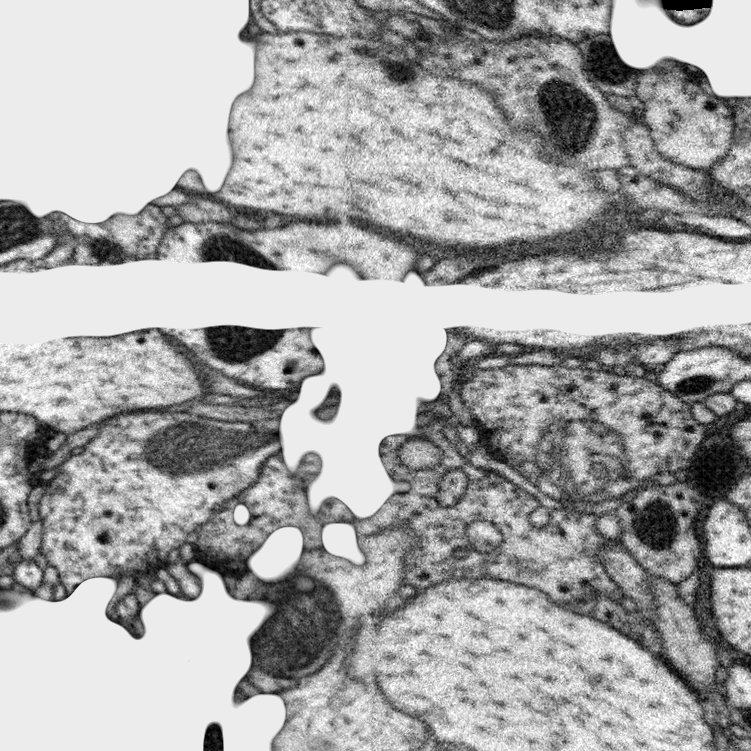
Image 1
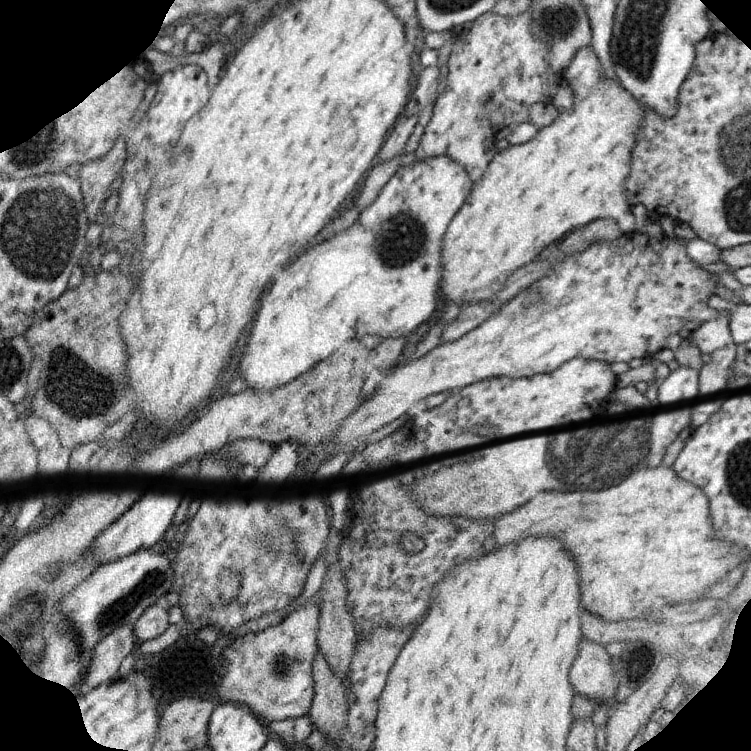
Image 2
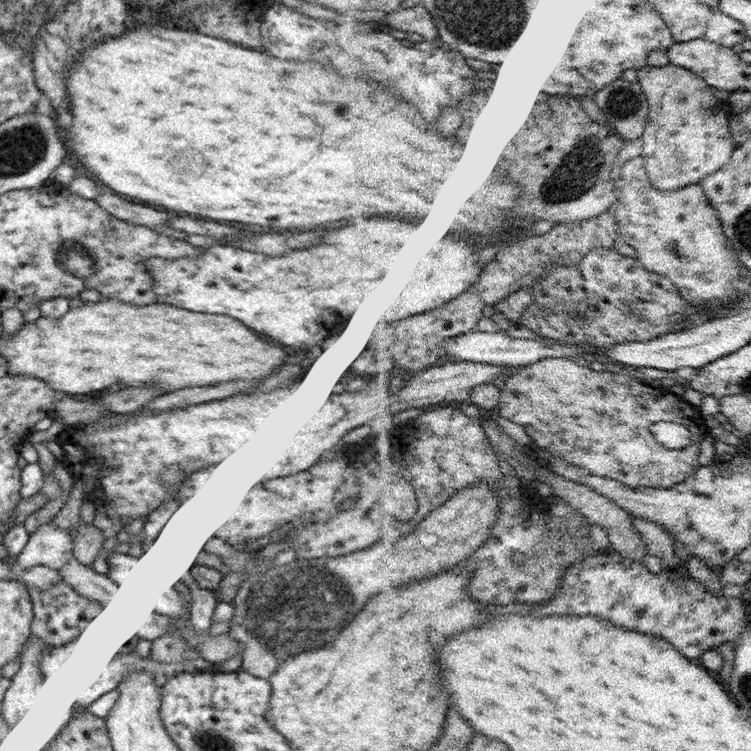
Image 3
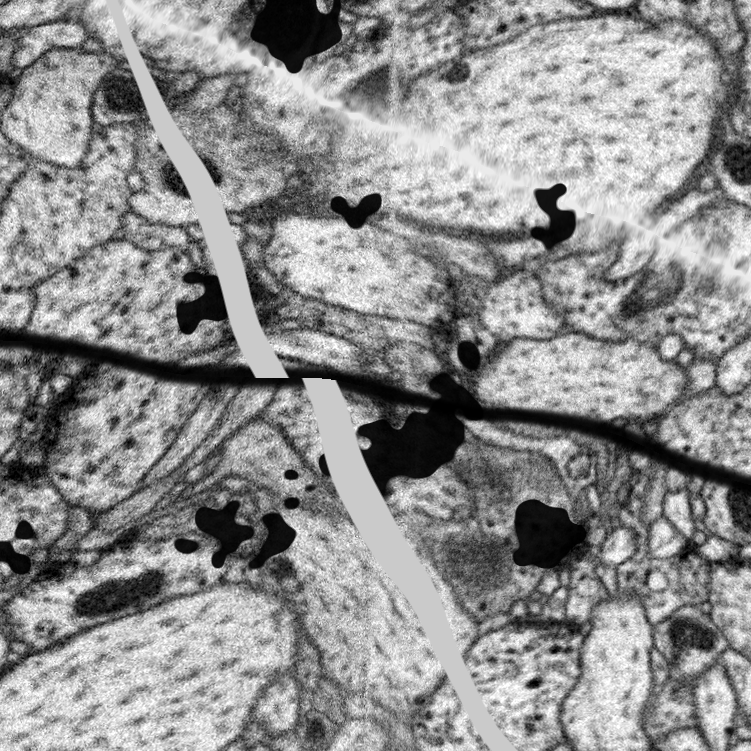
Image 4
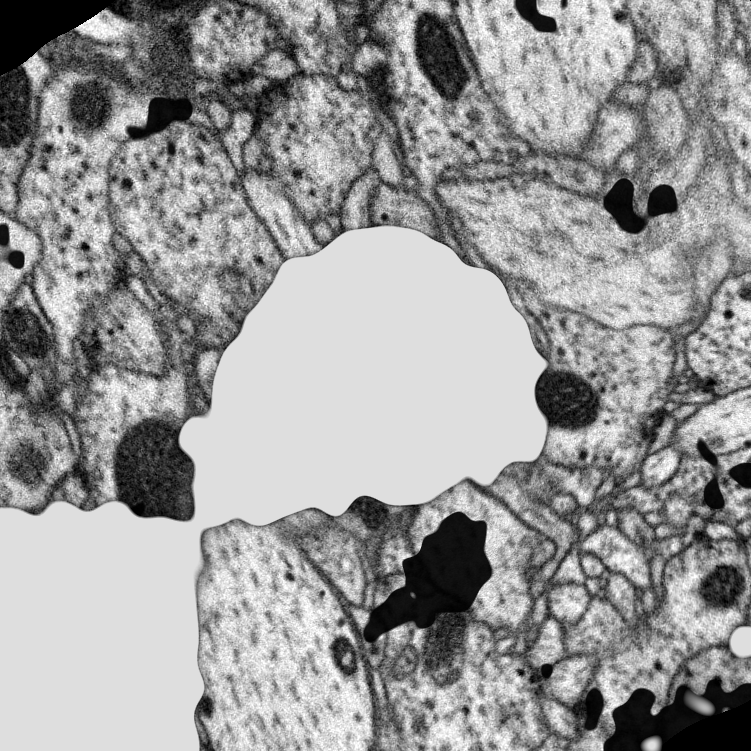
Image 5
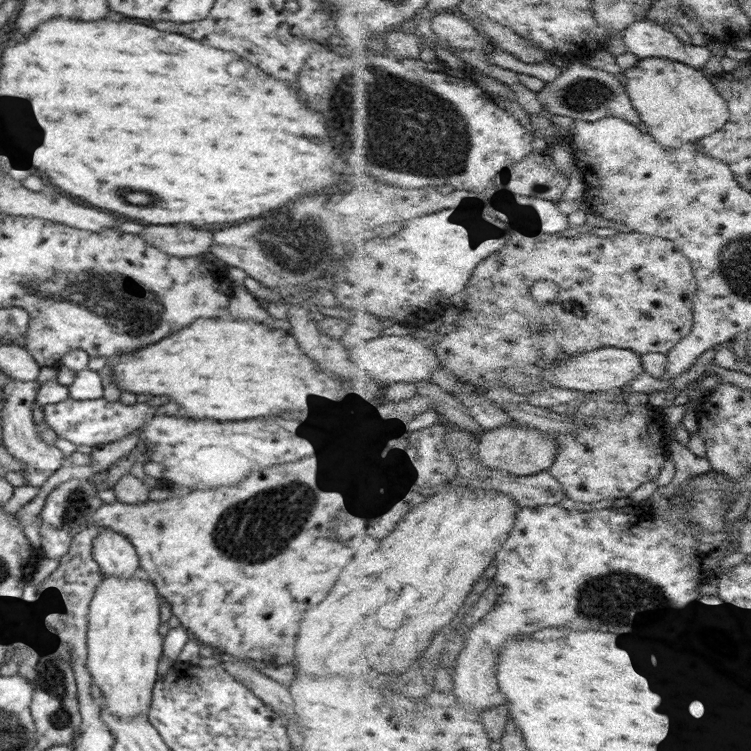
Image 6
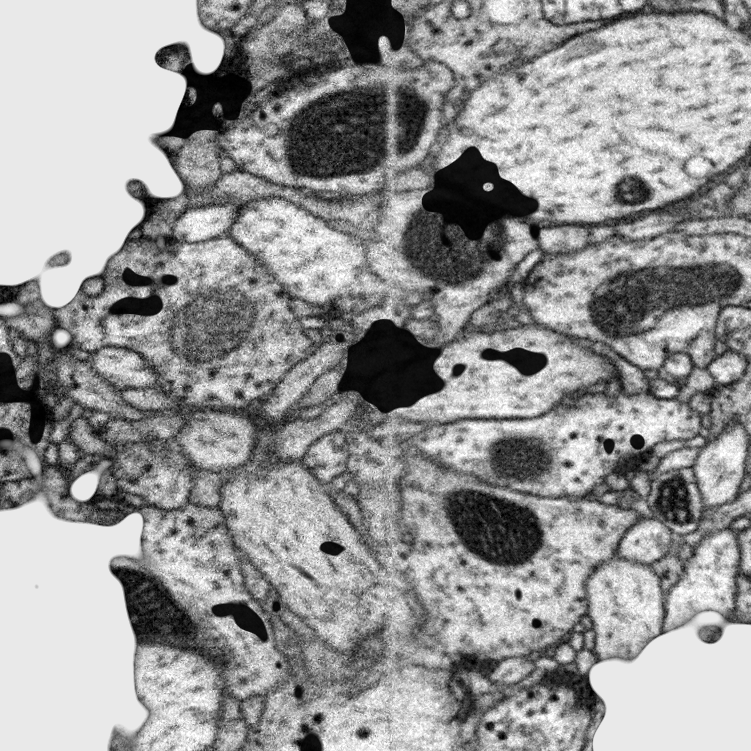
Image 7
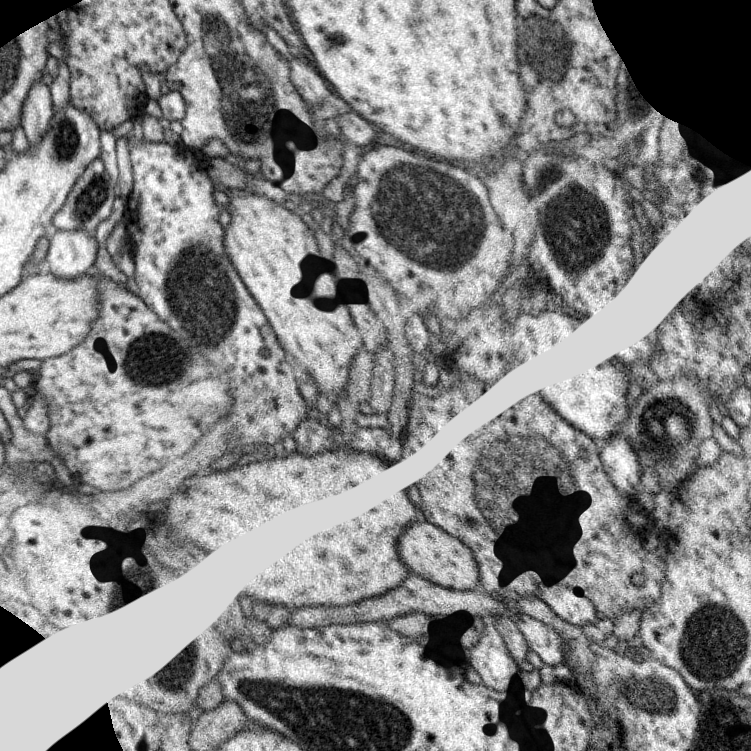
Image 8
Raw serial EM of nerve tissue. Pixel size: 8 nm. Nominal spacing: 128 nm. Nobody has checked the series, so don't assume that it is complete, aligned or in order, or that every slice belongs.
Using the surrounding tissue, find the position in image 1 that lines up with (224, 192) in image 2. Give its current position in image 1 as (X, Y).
(326, 108)

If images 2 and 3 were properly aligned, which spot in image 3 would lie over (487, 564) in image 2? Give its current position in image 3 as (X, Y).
(475, 618)

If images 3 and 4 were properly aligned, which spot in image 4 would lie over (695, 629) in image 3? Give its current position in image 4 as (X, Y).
(40, 621)

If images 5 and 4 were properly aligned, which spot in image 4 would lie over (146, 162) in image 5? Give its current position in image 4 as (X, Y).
(58, 317)

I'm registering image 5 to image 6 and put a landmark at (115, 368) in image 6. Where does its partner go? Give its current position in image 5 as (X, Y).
(508, 610)

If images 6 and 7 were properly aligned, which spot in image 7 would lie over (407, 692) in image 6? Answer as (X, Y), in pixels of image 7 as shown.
(343, 692)

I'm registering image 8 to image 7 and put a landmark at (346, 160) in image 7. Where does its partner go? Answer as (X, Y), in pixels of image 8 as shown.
(556, 240)

